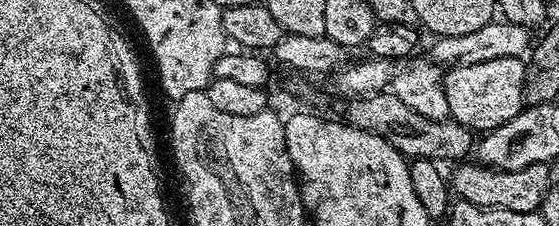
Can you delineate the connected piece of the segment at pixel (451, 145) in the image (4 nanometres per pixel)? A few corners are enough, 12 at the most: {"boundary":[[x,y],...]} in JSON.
{"boundary":[[393,90],[354,98],[345,123],[384,138],[407,158],[471,155],[476,136],[429,120]]}

